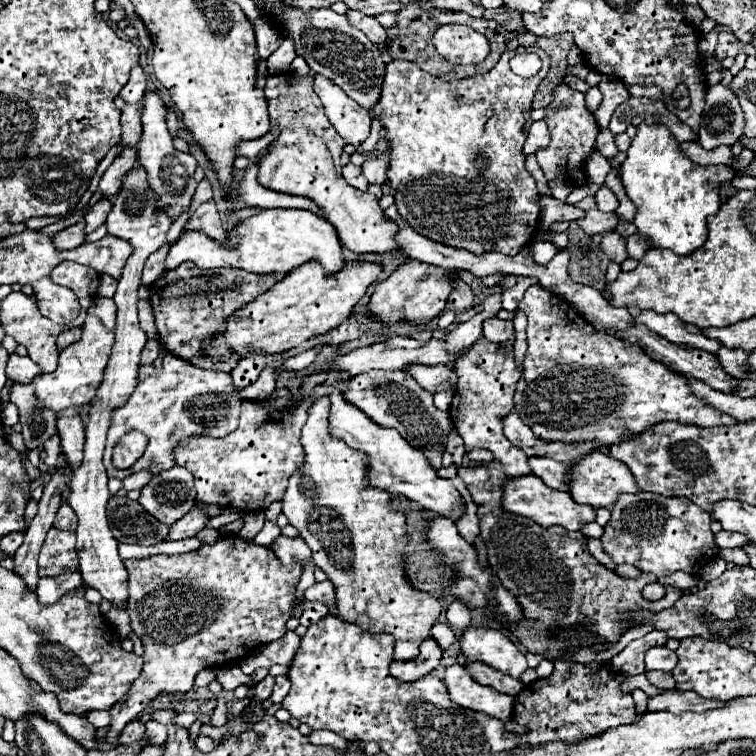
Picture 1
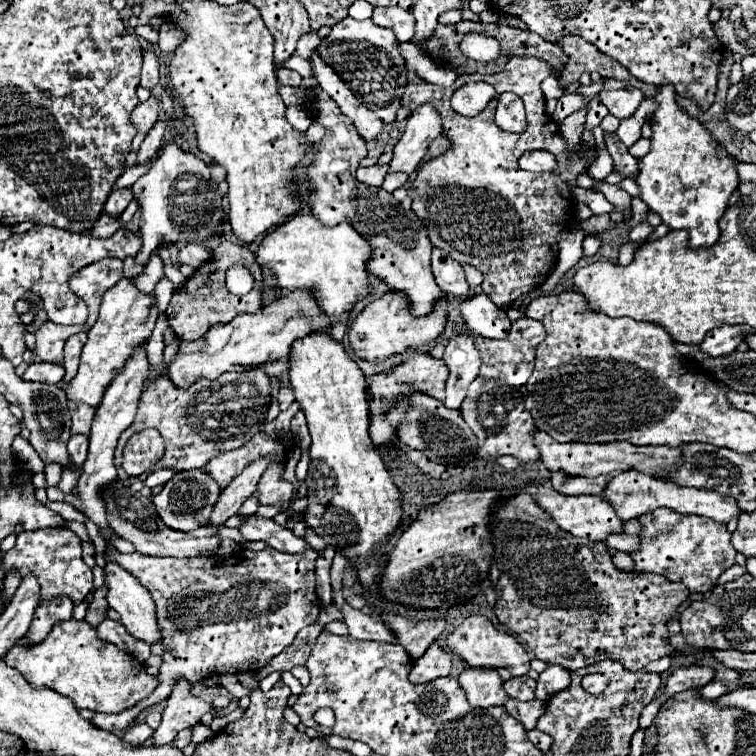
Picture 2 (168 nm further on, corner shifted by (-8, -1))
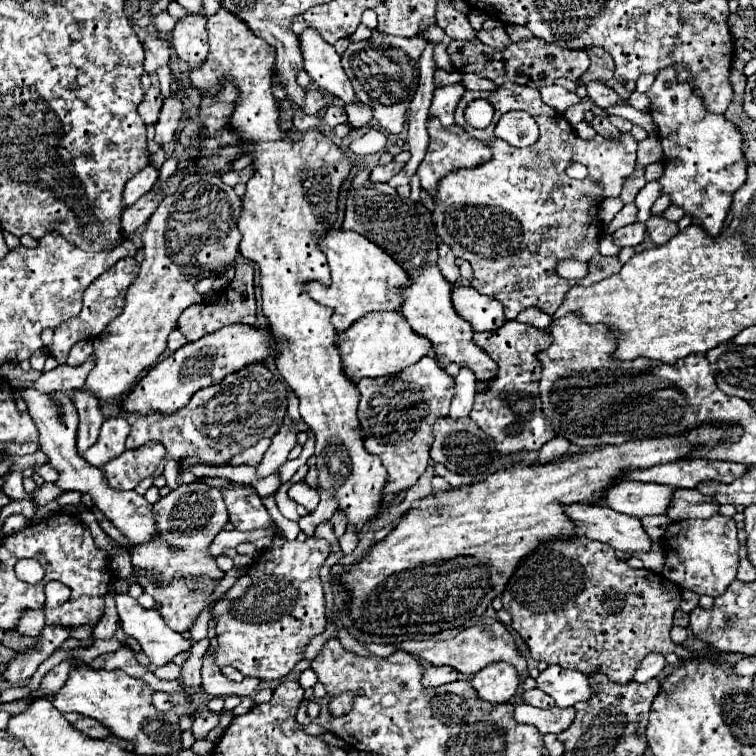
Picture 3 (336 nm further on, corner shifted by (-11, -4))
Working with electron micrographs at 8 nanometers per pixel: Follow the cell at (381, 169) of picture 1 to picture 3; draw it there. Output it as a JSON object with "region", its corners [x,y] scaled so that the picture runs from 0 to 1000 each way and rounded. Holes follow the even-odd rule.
{"region":[[[608,108],[577,116],[574,130],[571,130],[571,140],[569,140],[569,151],[582,156],[585,167],[590,167],[590,169],[598,167],[603,140],[606,140],[608,130],[614,127],[614,122],[616,122],[616,116],[608,114]]]}

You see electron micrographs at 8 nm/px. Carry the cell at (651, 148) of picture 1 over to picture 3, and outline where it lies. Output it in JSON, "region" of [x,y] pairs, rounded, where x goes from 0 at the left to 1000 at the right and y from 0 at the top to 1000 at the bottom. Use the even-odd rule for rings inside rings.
{"region":[[[892,87],[873,93],[854,124],[860,130],[860,153],[870,167],[878,196],[876,214],[881,225],[870,238],[876,254],[889,262],[889,270],[902,272],[907,283],[929,291],[939,312],[950,312],[968,272],[971,254],[987,241],[989,214],[984,214],[984,180],[958,151],[937,148],[918,116],[894,103]]]}

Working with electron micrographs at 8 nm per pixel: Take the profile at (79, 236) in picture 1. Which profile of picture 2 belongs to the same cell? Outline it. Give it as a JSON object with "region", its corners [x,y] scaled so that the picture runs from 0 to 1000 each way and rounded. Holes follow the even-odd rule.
{"region":[[[136,282],[128,290],[128,295],[123,298],[123,303],[118,303],[118,311],[128,313],[128,316],[139,316],[139,313],[147,313],[155,303],[157,303],[157,290],[149,290],[147,284]]]}

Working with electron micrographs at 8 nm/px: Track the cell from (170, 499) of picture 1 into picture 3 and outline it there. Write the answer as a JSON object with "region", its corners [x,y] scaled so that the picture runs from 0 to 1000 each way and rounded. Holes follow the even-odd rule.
{"region":[[[262,638],[238,640],[233,648],[204,667],[201,680],[206,680],[206,701],[212,701],[212,712],[206,717],[196,717],[193,722],[177,722],[169,728],[175,735],[175,749],[183,751],[183,757],[198,757],[209,772],[246,765],[254,780],[259,778],[254,767],[262,762],[275,762],[280,767],[296,765],[296,757],[286,749],[286,741],[275,728],[286,706],[296,701],[302,690],[299,667],[288,646]]]}

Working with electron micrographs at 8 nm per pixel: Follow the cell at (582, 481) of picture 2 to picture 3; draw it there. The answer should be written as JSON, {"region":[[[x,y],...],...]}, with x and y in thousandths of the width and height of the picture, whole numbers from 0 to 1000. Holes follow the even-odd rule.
{"region":[[[823,635],[802,648],[796,664],[810,675],[849,685],[860,680],[878,680],[878,675],[884,675],[884,664],[889,661],[889,648],[897,646]]]}

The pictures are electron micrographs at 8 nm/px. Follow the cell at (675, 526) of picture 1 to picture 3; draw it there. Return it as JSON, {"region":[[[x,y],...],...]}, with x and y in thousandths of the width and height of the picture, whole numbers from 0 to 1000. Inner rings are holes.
{"region":[[[942,683],[937,688],[899,688],[884,696],[878,706],[881,749],[878,765],[894,770],[899,778],[918,780],[921,786],[952,788],[960,775],[974,765],[976,751],[976,712],[974,690],[963,683]]]}

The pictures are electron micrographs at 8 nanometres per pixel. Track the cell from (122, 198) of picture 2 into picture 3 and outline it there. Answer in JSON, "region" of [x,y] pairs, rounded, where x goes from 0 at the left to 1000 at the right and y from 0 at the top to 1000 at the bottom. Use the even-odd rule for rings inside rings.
{"region":[[[196,217],[190,225],[185,225],[169,243],[167,243],[167,251],[164,251],[164,265],[169,272],[175,272],[180,267],[180,262],[190,259],[193,254],[201,251],[201,246],[206,243],[212,233],[212,225],[201,217]]]}

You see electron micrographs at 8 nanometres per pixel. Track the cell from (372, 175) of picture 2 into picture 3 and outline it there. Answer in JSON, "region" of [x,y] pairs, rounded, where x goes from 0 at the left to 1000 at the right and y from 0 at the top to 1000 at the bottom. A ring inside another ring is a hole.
{"region":[[[516,214],[516,217],[505,217],[505,220],[497,220],[489,230],[492,241],[513,241],[524,228],[529,228],[534,222],[532,214]]]}

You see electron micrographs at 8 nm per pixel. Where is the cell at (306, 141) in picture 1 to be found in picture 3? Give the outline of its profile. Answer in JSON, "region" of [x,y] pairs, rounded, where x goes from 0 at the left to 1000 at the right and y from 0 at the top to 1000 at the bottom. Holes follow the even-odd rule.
{"region":[[[481,222],[468,233],[468,243],[460,254],[452,302],[468,304],[508,328],[545,365],[545,378],[532,386],[537,394],[529,410],[532,418],[540,423],[550,442],[569,450],[577,466],[577,476],[585,487],[593,481],[619,484],[630,495],[635,516],[640,516],[640,511],[656,497],[656,479],[624,452],[624,431],[598,407],[598,378],[577,352],[579,312],[569,278],[556,267],[532,265],[532,259],[513,243],[492,241],[489,225]]]}

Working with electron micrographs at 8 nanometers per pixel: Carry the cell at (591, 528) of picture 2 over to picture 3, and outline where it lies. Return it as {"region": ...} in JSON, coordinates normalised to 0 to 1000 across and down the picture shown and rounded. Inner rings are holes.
{"region":[[[757,667],[757,669],[749,669],[746,675],[749,675],[751,685],[762,693],[765,704],[772,706],[780,714],[807,720],[812,728],[823,728],[823,730],[831,730],[831,733],[854,730],[854,728],[862,725],[862,714],[852,704],[849,690],[841,683],[831,683],[831,680],[823,680],[823,677],[815,677],[804,669],[791,669],[791,667]]]}

